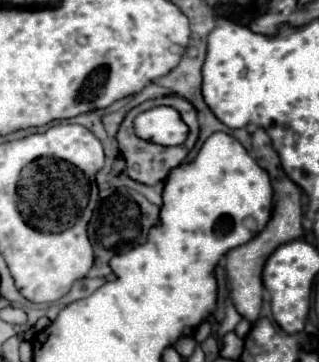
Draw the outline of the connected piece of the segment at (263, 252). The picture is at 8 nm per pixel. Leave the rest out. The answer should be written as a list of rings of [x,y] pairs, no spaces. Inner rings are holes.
[[[257,129],[253,133],[253,153],[257,161],[263,161],[263,165],[267,165],[267,173],[271,175],[271,183],[273,189],[277,193],[275,197],[275,205],[273,205],[273,213],[271,219],[267,223],[267,227],[251,241],[247,241],[241,247],[231,249],[225,257],[227,257],[227,279],[231,283],[231,299],[235,309],[251,323],[255,325],[255,321],[259,319],[259,311],[261,311],[261,301],[263,301],[263,281],[261,281],[261,269],[267,261],[267,257],[283,243],[289,243],[293,239],[299,239],[303,235],[303,227],[301,227],[301,189],[285,175],[285,171],[279,165],[279,155],[273,151],[271,141],[267,137],[267,133],[263,129]],[[257,293],[259,293],[259,309],[257,309]]]

